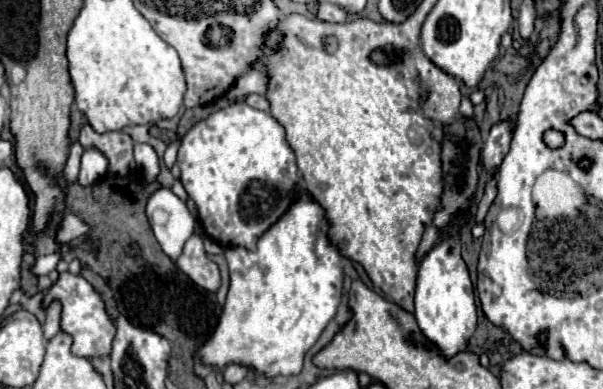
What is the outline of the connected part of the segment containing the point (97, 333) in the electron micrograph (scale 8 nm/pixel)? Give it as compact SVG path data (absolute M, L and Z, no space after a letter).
M62 271L58 281L44 293L42 307L48 309L50 303L58 301L62 305L60 313L60 329L66 335L72 335L72 353L86 359L106 359L112 351L112 339L116 333L114 319L106 313L106 305L100 293L82 277L70 271Z

